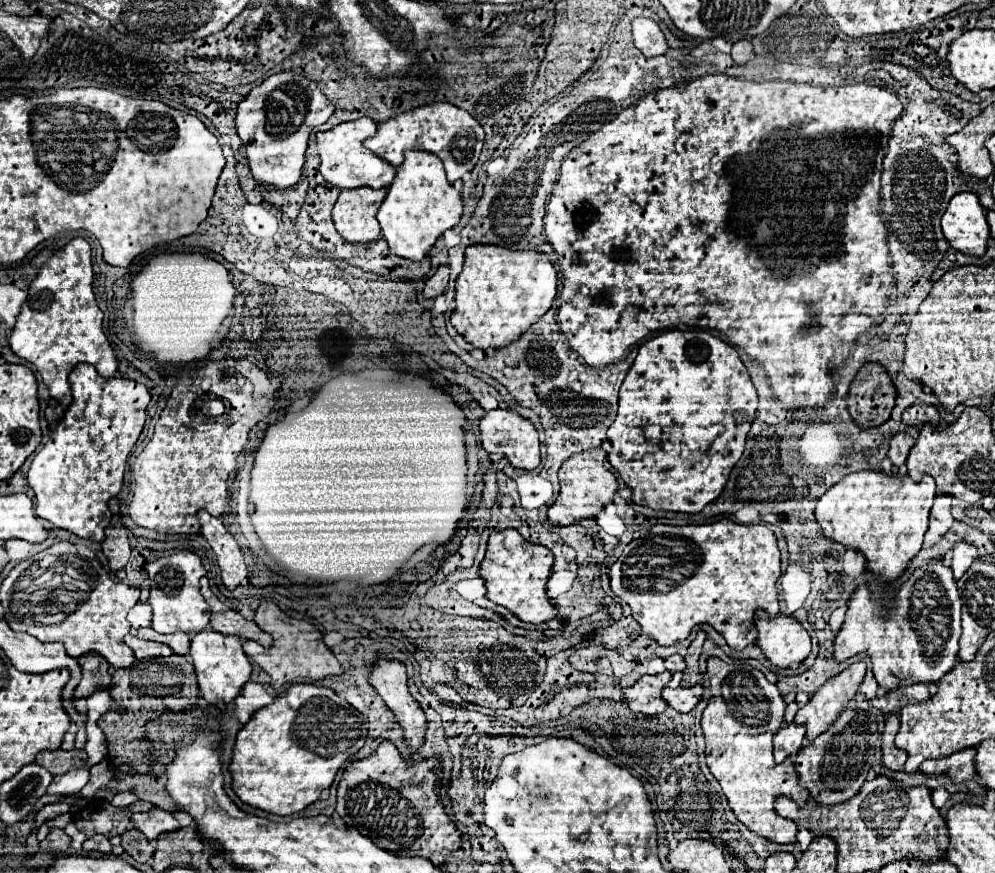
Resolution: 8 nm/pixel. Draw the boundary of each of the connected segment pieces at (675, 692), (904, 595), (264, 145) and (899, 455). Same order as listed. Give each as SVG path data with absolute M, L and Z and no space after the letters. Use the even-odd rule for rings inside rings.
M694 685L694 687L664 687L662 691L662 699L674 707L680 713L688 713L696 707L696 703L700 701L700 697L704 695L704 687L702 685Z
M928 559L896 591L892 607L884 609L874 593L860 585L848 601L846 621L834 641L834 657L844 661L866 653L880 687L886 691L910 683L940 681L958 661L962 599L952 577L952 567L942 559Z
M288 71L276 73L256 85L236 111L236 131L246 145L252 177L258 183L288 189L298 183L304 165L304 153L312 129L324 125L334 113L334 105L322 95L318 85L302 75Z
M906 425L902 431L898 431L898 433L892 435L892 439L890 439L890 449L888 449L888 457L892 459L892 463L894 463L896 467L900 467L900 465L906 461L908 451L910 451L910 447L916 443L916 439L918 439L918 427L916 427L916 425L914 425L914 427Z

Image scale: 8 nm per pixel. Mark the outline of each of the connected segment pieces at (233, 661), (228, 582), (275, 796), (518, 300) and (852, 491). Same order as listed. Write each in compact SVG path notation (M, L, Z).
M198 631L190 643L190 657L192 657L192 665L196 669L196 677L198 677L198 687L202 691L202 697L206 699L206 703L230 703L242 689L242 685L250 679L250 671L252 665L246 657L246 653L242 651L242 641L234 635L220 635L216 631Z
M200 511L198 521L202 525L202 535L208 539L212 551L218 557L224 585L228 589L234 589L238 585L248 583L246 563L244 563L242 551L240 551L236 539L232 537L232 533L228 533L228 529L222 525L222 521L218 517L212 517L208 511Z
M292 685L282 697L274 703L258 709L252 719L240 729L236 737L234 757L230 765L232 773L232 787L236 795L262 811L274 815L292 815L314 801L320 799L320 793L334 783L338 769L358 753L366 743L366 719L360 711L356 711L344 697L336 695L328 687L318 685Z
M494 245L466 249L462 273L456 279L456 309L450 317L460 335L478 349L500 349L530 329L556 297L558 273L540 251L512 251Z
M864 469L864 471L848 473L848 475L844 475L836 485L832 485L832 487L818 499L814 513L816 513L816 519L818 519L820 527L822 527L822 533L824 533L828 539L834 539L834 541L838 541L838 543L844 543L846 547L854 547L854 549L862 551L864 557L866 557L866 561L868 561L868 569L870 569L870 571L878 573L882 581L894 581L896 577L902 575L902 571L906 569L908 561L922 549L922 539L924 539L924 533L926 533L926 529L928 529L928 513L930 513L930 507L932 507L934 497L936 497L936 483L934 483L934 479L932 479L930 475L924 475L924 479L922 479L920 483L916 483L916 481L910 479L910 475L900 475L900 473L890 473L890 475L886 475L884 471Z

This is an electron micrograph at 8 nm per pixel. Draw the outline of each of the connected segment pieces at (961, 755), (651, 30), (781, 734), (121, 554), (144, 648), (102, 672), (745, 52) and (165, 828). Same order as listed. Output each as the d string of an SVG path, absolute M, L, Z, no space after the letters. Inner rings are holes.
M964 749L964 751L958 751L956 755L944 757L944 759L924 761L918 767L918 771L930 773L930 775L946 773L946 775L950 775L950 779L954 783L962 783L962 781L970 781L970 779L976 777L974 757L976 757L976 749Z
M646 17L634 19L632 35L634 35L634 45L642 51L644 57L664 55L664 51L668 51L668 43L666 43L658 23L654 23L652 19L646 19Z
M798 723L782 725L780 731L774 735L774 759L776 763L782 763L788 755L796 753L804 743L804 727Z
M120 529L120 533L116 533L116 537L106 537L104 543L102 543L102 551L104 555L108 557L110 561L110 567L114 571L118 569L124 569L124 565L128 563L130 559L130 539L128 535L124 533L124 529Z
M130 633L124 637L124 641L134 651L136 659L152 659L152 657L168 657L168 655L172 655L168 645L154 643L154 641L144 641L144 639L138 639L138 637L130 635Z
M80 655L78 663L82 667L82 681L78 683L74 697L88 697L96 689L106 689L110 683L108 663L102 657L86 657ZM96 663L96 665L92 665Z
M742 39L742 41L738 41L734 47L732 47L732 59L736 61L736 63L740 63L740 65L744 65L744 63L748 63L748 59L752 57L752 43L748 41L748 39Z
M152 807L146 813L134 813L132 815L132 823L148 839L156 839L162 833L180 829L180 823L174 819L174 815L168 813L168 811L164 811L164 809L158 809L158 807Z

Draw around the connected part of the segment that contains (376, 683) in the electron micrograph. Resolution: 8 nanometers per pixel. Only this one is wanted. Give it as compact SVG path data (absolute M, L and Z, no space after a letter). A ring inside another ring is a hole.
M382 653L376 655L376 661L370 667L370 685L376 689L376 693L384 699L384 703L388 705L388 709L394 713L398 725L404 731L404 741L406 745L416 753L426 737L426 729L428 729L428 721L426 721L426 713L420 707L420 703L412 697L410 689L408 689L408 675L406 675L406 665L396 661L396 659L388 659Z

